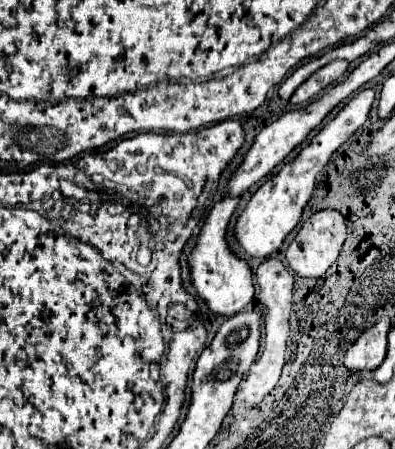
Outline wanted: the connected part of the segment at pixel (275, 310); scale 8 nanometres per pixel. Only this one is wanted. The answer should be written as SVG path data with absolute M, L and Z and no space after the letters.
M267 257L259 269L257 269L257 283L259 283L259 303L263 305L263 313L265 313L265 349L261 353L261 357L255 361L255 365L251 365L251 369L245 373L243 381L241 381L241 393L243 393L243 401L249 405L257 405L261 403L271 389L277 385L281 369L285 365L285 345L287 345L287 337L289 337L289 313L291 313L291 291L293 291L293 273L289 271L289 267L277 257Z

